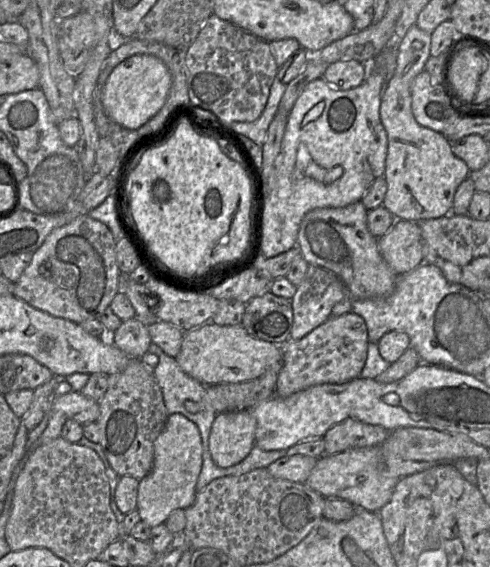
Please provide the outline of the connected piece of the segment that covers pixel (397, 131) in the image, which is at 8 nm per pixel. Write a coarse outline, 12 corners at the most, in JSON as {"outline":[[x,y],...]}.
{"outline":[[414,24],[397,44],[380,118],[382,205],[396,220],[451,213],[471,170],[421,126],[411,85],[431,56]]}

